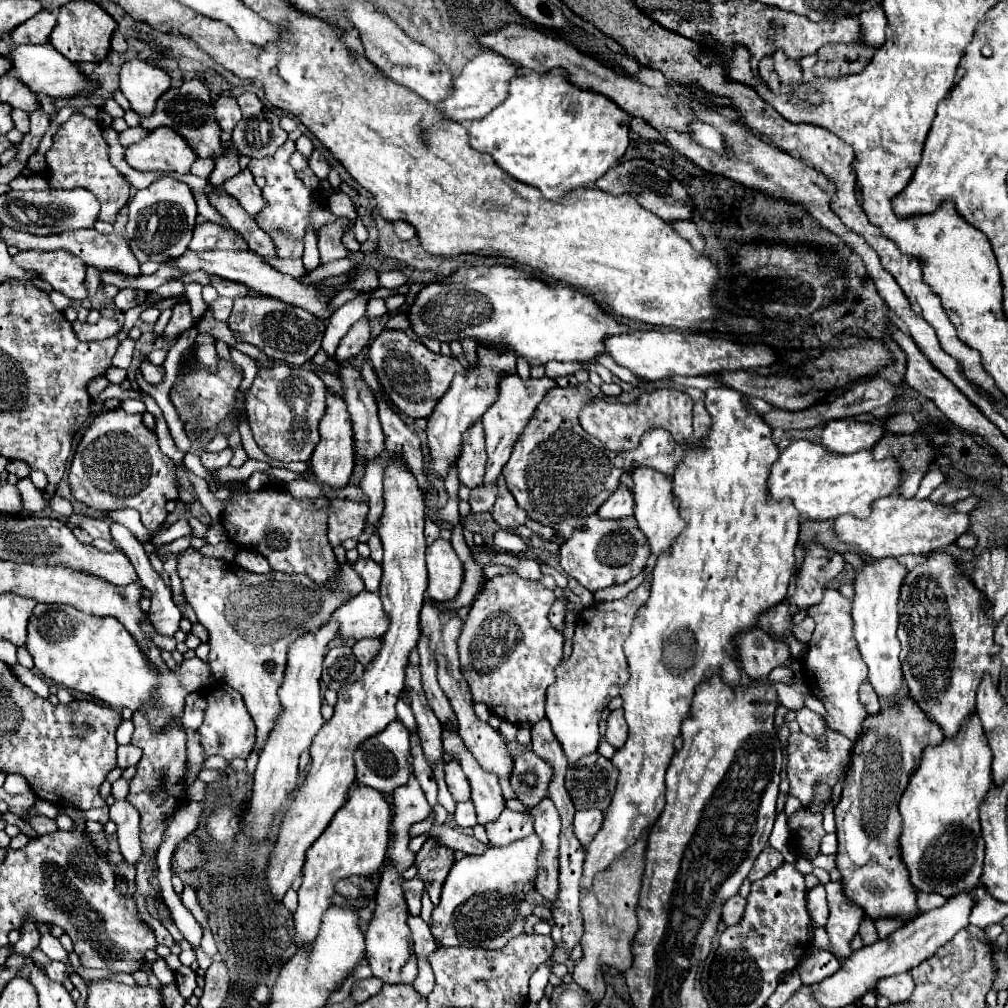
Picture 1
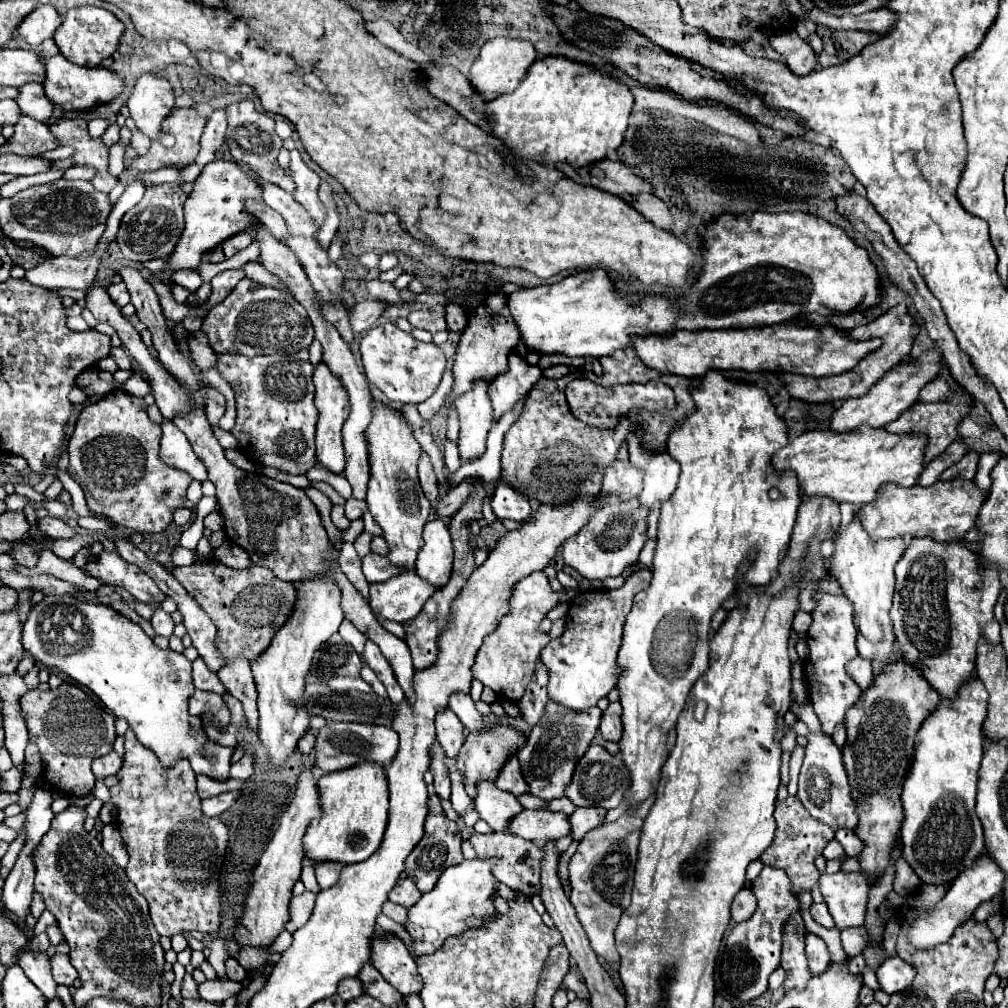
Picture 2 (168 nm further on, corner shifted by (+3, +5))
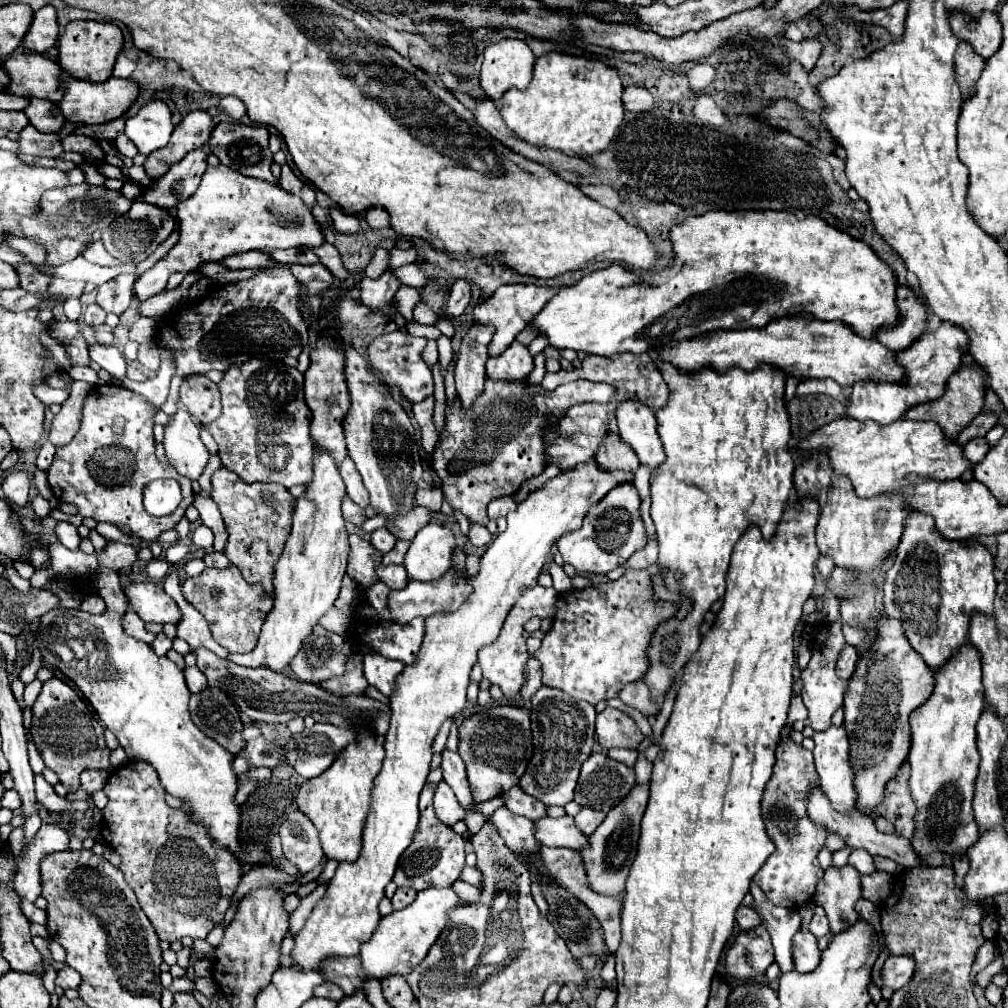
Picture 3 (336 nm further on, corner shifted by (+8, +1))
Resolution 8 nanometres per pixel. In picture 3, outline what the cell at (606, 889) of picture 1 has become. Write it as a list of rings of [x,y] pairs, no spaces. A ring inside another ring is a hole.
[[[648,782],[646,784],[634,784],[634,790],[630,790],[630,794],[618,804],[614,806],[614,810],[608,812],[606,820],[596,828],[596,832],[588,838],[590,846],[580,850],[586,872],[588,872],[588,880],[590,880],[590,888],[600,892],[600,894],[610,894],[610,896],[624,896],[624,884],[630,872],[630,866],[634,862],[636,856],[636,844],[640,838],[640,822],[648,804]]]

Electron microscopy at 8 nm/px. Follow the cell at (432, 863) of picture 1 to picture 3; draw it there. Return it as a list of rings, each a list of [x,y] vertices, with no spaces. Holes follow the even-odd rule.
[[[424,784],[424,790],[420,792],[418,830],[414,834],[414,842],[404,850],[402,858],[398,860],[398,870],[392,878],[398,886],[410,886],[416,890],[424,890],[432,886],[434,888],[452,886],[454,880],[460,876],[460,870],[464,868],[464,838],[456,834],[450,826],[442,824],[434,814],[434,806],[432,806],[434,786],[438,784]]]

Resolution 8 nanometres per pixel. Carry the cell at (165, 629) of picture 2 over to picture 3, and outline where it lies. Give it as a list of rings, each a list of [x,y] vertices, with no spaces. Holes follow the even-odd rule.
[[[162,632],[162,634],[158,634],[156,638],[154,638],[154,642],[152,642],[152,650],[158,654],[158,656],[166,656],[166,652],[172,648],[172,640]]]

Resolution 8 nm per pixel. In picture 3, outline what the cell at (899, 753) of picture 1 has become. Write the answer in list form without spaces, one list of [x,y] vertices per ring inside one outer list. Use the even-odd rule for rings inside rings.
[[[880,614],[876,618],[876,640],[860,654],[844,694],[844,726],[850,740],[850,762],[856,772],[858,810],[862,814],[878,816],[876,808],[884,800],[886,782],[896,776],[910,752],[908,714],[928,700],[934,682],[934,674],[930,674],[922,656],[912,650],[906,634],[902,634],[902,622]]]

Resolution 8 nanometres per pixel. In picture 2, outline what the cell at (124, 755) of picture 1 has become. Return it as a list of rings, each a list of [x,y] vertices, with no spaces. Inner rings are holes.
[[[115,750],[111,754],[105,754],[105,756],[99,756],[95,758],[93,762],[93,772],[97,778],[105,778],[105,776],[111,776],[111,774],[117,774],[119,772],[119,766],[123,766],[123,756],[119,756]]]

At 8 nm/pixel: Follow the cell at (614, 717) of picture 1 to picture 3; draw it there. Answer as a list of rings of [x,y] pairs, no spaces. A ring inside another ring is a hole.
[[[606,708],[596,718],[596,738],[598,744],[606,750],[610,748],[636,750],[644,740],[644,734],[638,730],[636,722],[626,712]]]

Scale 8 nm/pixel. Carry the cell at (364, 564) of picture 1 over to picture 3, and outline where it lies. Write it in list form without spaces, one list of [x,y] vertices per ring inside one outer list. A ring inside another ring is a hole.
[[[402,564],[400,566],[378,566],[376,572],[390,590],[402,590],[402,586],[406,586],[408,582],[408,574]]]

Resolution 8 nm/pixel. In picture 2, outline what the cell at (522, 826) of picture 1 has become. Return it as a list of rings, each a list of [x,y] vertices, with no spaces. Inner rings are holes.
[[[521,810],[511,822],[507,824],[509,834],[521,836],[531,842],[539,840],[557,840],[569,834],[569,818],[561,812],[547,812],[547,810]]]

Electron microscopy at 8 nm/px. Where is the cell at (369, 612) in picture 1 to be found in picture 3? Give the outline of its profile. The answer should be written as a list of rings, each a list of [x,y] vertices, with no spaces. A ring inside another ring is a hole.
[[[450,568],[450,572],[442,574],[442,578],[436,578],[436,582],[418,582],[418,580],[410,580],[408,586],[404,590],[398,592],[390,592],[390,600],[388,600],[388,608],[392,612],[392,616],[396,618],[396,622],[406,624],[410,620],[414,620],[416,616],[428,618],[430,614],[438,614],[438,612],[446,612],[446,610],[458,610],[458,606],[462,606],[462,602],[468,598],[470,594],[470,576],[466,578],[458,578],[454,580],[454,568]],[[456,584],[456,586],[452,586]],[[458,584],[466,584],[466,586],[458,586]]]

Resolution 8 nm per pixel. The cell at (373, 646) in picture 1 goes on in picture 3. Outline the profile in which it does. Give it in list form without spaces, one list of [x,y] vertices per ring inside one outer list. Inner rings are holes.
[[[366,654],[364,656],[364,676],[384,696],[392,696],[396,676],[402,670],[404,670],[402,662],[390,660],[390,658],[382,658],[382,654]]]

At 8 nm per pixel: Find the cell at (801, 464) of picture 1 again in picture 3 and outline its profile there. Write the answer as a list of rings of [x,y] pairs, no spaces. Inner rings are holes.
[[[838,418],[830,424],[826,424],[824,428],[816,430],[814,434],[810,434],[808,438],[802,438],[798,442],[798,448],[792,452],[812,452],[818,450],[822,446],[830,448],[830,460],[834,466],[834,472],[838,476],[848,476],[850,482],[854,484],[854,490],[860,498],[872,498],[872,496],[880,496],[886,494],[890,490],[894,490],[894,486],[898,486],[898,482],[910,482],[908,476],[910,474],[918,474],[922,478],[932,478],[932,480],[954,480],[960,478],[966,470],[970,470],[974,464],[962,454],[962,446],[956,440],[948,440],[942,434],[942,428],[928,420],[908,420],[908,418],[900,418],[892,424],[876,424],[876,422],[862,422],[856,418]]]

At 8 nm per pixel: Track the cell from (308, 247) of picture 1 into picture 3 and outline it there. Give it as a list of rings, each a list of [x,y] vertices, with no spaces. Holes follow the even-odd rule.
[[[220,122],[214,128],[214,134],[210,136],[208,146],[210,146],[210,152],[214,156],[218,156],[218,160],[224,166],[228,166],[244,176],[254,176],[254,178],[278,184],[278,180],[270,172],[272,152],[268,150],[268,136],[270,134],[266,132],[266,128],[260,128],[260,126],[244,126],[238,122]]]

